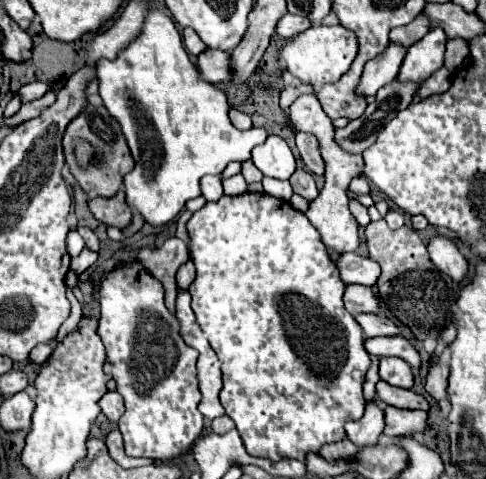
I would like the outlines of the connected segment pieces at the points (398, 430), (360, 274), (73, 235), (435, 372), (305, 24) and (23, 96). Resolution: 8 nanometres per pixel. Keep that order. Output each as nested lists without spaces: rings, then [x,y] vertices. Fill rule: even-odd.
[[[386,406],[384,408],[384,420],[386,420],[384,434],[398,438],[412,432],[424,432],[428,428],[426,416],[428,414],[422,410],[402,410],[394,406]]]
[[[356,252],[340,254],[336,260],[336,266],[340,270],[340,278],[344,280],[344,284],[374,286],[380,276],[380,264]]]
[[[77,229],[70,230],[66,239],[66,248],[70,256],[77,257],[84,247],[84,240],[78,234]]]
[[[436,360],[436,364],[430,366],[430,372],[426,376],[426,392],[436,402],[442,402],[446,398],[446,380],[448,380],[448,366]]]
[[[286,14],[280,18],[278,26],[276,26],[276,32],[284,38],[284,40],[290,40],[292,36],[304,32],[306,28],[310,28],[310,20],[306,16],[294,16],[294,14]]]
[[[32,82],[32,84],[26,84],[18,90],[18,96],[22,102],[26,100],[36,100],[36,98],[41,98],[46,92],[50,90],[50,86],[46,82]]]

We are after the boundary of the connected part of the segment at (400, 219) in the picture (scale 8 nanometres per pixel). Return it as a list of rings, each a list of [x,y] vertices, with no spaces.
[[[394,208],[394,210],[390,210],[390,212],[386,214],[386,218],[384,218],[384,220],[388,222],[390,230],[398,230],[398,228],[402,228],[402,226],[404,226],[404,212],[402,212],[402,210],[398,210],[398,208]]]

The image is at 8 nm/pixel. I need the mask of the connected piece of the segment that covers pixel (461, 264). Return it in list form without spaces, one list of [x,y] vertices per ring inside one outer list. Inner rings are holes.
[[[432,236],[428,244],[428,252],[430,252],[430,260],[438,266],[438,270],[448,274],[454,282],[462,282],[466,278],[468,262],[460,254],[456,242],[452,242],[446,236]]]

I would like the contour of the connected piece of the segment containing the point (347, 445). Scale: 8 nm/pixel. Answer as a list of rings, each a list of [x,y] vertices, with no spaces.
[[[344,438],[344,440],[340,440],[340,442],[326,444],[320,454],[324,456],[324,460],[330,460],[330,462],[340,462],[340,460],[350,462],[350,460],[354,460],[356,452],[358,452],[358,448],[356,448],[348,438]]]

